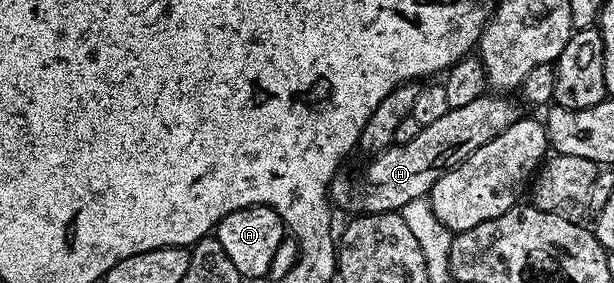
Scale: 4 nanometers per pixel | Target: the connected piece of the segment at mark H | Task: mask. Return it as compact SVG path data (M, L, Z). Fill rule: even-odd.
M484 94L473 98L465 106L448 108L437 122L429 122L418 129L412 140L396 143L390 148L376 152L363 168L360 176L340 174L333 178L329 199L336 209L344 208L347 214L370 214L372 212L399 212L405 202L422 200L431 191L437 178L453 170L469 154L473 154L485 142L497 138L497 134L513 126L521 112L513 101L503 94Z

